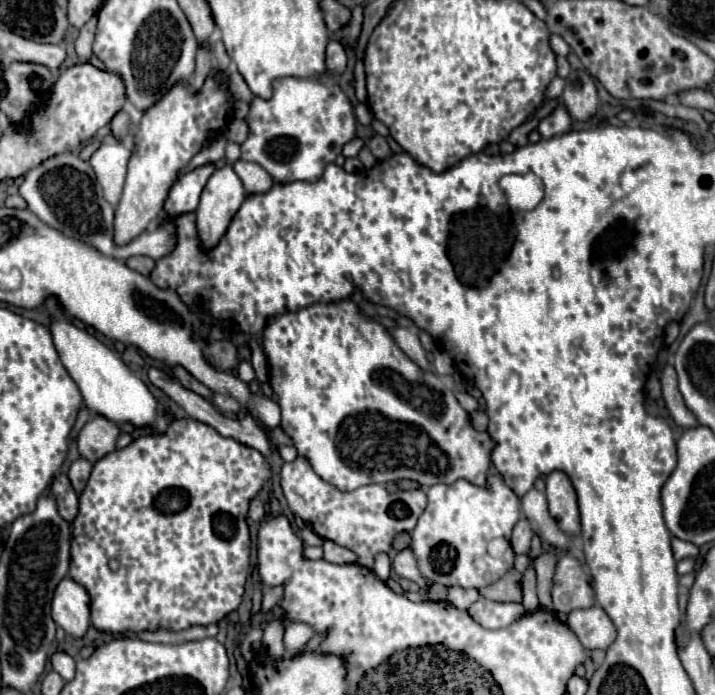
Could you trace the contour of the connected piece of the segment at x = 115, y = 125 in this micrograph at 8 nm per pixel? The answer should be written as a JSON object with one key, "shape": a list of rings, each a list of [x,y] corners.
{"shape":[[[120,111],[120,113],[112,119],[110,131],[112,131],[112,135],[114,135],[116,139],[124,139],[124,137],[128,135],[128,115],[126,115],[124,111]]]}

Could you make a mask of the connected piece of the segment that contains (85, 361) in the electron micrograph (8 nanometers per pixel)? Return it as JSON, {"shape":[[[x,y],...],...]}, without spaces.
{"shape":[[[48,301],[46,309],[48,309],[48,313],[56,315],[56,319],[50,327],[52,337],[54,337],[54,345],[56,345],[56,351],[60,355],[66,371],[70,373],[74,383],[78,385],[88,411],[92,415],[108,417],[108,421],[116,421],[116,425],[130,423],[136,429],[150,429],[150,431],[158,429],[158,421],[156,421],[158,403],[156,403],[154,395],[144,385],[144,381],[140,381],[124,365],[120,355],[110,347],[106,347],[94,335],[68,323],[66,317],[60,313],[60,309],[54,305],[54,301]]]}

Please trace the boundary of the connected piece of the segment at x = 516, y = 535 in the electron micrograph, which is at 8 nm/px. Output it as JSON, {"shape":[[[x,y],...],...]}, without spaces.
{"shape":[[[522,517],[522,519],[516,523],[514,531],[512,531],[512,547],[514,547],[514,551],[516,551],[518,555],[530,551],[532,535],[534,535],[534,531],[532,531],[532,527],[530,527],[530,521],[528,521],[526,517]]]}

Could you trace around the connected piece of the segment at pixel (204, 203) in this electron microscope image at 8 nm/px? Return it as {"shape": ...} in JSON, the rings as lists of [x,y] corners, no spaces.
{"shape":[[[230,165],[212,173],[196,209],[196,227],[204,249],[210,249],[220,241],[244,199],[246,189]]]}

